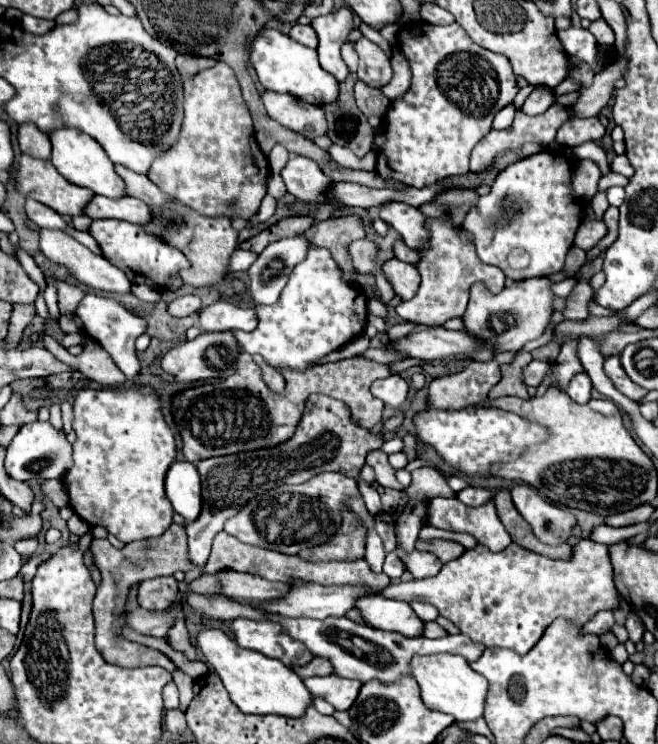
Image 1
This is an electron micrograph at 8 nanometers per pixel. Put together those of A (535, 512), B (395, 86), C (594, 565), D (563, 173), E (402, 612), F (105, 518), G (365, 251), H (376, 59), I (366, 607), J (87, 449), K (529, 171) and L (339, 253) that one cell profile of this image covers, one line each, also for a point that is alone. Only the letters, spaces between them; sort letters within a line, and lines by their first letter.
A
B
C
D K
E I
F J
G
H
L

